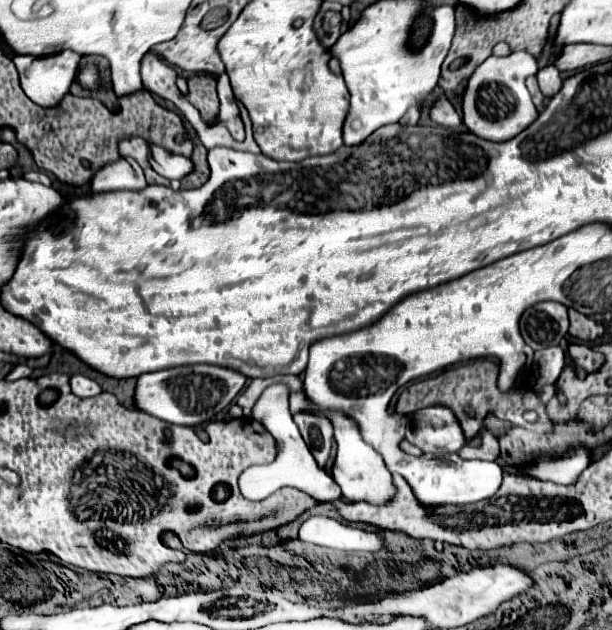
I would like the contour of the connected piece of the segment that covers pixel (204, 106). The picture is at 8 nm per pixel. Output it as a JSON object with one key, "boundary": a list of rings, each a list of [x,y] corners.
{"boundary":[[[195,75],[187,83],[189,83],[187,99],[201,111],[203,121],[209,125],[217,119],[220,105],[217,91],[215,91],[215,77],[213,75]]]}

